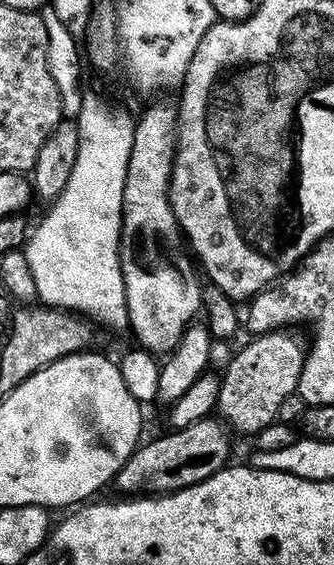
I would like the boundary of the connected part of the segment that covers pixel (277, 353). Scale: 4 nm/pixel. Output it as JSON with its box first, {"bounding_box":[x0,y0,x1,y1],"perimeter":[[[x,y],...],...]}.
{"bounding_box":[216,330,306,435],"perimeter":[[[286,330],[270,331],[267,334],[256,334],[251,340],[252,343],[247,343],[243,348],[240,349],[229,361],[224,373],[221,373],[219,391],[217,397],[216,408],[218,414],[227,419],[228,424],[236,431],[243,433],[249,433],[249,435],[258,434],[262,428],[267,427],[273,423],[278,418],[279,409],[281,407],[282,401],[285,401],[285,397],[294,394],[298,390],[298,385],[300,381],[300,373],[303,371],[304,361],[306,359],[305,347],[302,347],[297,340],[291,335],[286,335],[288,332]]]}

